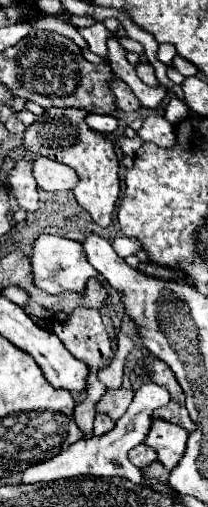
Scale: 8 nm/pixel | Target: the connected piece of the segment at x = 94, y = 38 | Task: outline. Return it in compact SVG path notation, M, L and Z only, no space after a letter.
M100 21L94 23L94 25L90 25L90 27L82 27L82 29L78 29L78 33L86 39L88 49L90 49L92 53L100 55L102 59L108 59L108 53L106 53L106 41L108 41L108 37L114 37L114 35L112 35Z

